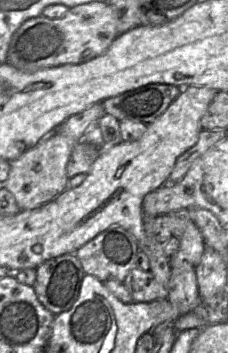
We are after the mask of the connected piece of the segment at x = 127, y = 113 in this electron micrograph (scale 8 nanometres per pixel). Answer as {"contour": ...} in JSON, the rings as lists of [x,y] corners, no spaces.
{"contour":[[[153,83],[108,98],[101,104],[105,114],[114,116],[118,121],[132,120],[148,125],[166,111],[170,104],[180,95],[181,89],[170,84]]]}

